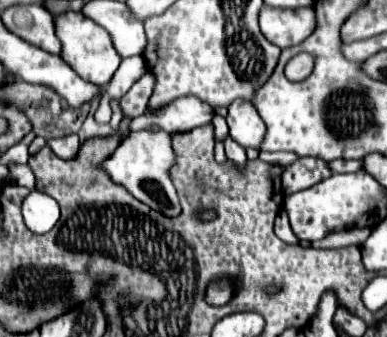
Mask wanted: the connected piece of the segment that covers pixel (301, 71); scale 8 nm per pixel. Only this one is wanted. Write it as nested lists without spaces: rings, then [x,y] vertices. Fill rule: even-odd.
[[[300,53],[298,57],[288,61],[286,77],[290,81],[302,81],[312,73],[312,67],[314,67],[314,57],[310,53]]]

